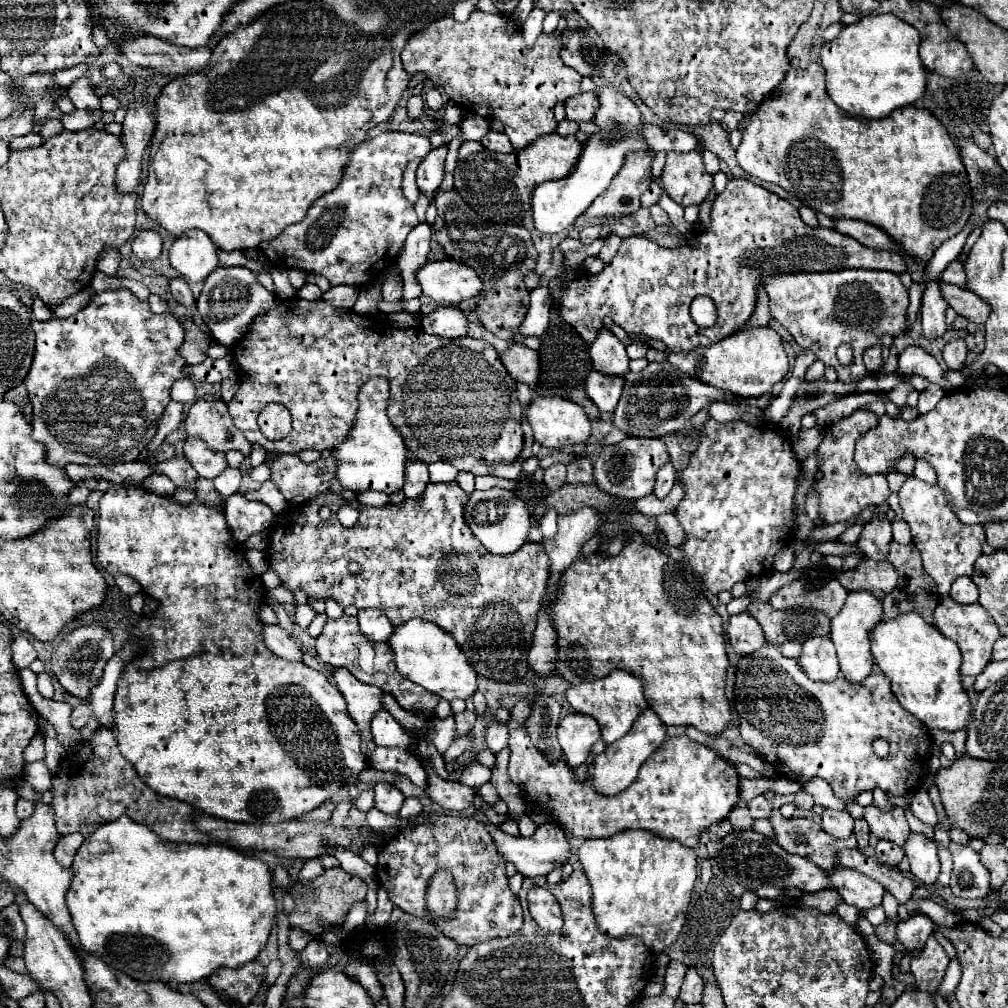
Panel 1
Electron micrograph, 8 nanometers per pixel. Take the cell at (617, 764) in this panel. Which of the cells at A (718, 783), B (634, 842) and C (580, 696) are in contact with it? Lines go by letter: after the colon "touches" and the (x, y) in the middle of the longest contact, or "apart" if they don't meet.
A: touches (632, 781)
B: apart
C: touches (629, 728)

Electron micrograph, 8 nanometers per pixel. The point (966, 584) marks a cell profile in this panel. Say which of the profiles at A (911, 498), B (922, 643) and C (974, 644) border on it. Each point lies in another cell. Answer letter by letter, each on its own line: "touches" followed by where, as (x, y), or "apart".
A: touches (955, 579)
B: apart
C: touches (959, 602)

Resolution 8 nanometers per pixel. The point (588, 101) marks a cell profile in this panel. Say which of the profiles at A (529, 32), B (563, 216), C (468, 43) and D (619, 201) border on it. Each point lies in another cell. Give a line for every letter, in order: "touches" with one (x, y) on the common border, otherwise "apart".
A: apart
B: touches (597, 106)
C: touches (572, 95)
D: apart

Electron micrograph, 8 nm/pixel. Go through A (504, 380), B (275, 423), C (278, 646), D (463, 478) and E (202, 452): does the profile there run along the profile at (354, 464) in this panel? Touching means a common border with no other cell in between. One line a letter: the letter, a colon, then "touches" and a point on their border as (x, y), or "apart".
A: touches (386, 411)
B: apart
C: apart
D: apart
E: apart

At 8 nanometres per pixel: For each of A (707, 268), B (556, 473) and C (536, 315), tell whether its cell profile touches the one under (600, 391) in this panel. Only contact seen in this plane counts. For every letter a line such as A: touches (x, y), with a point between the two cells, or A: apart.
A: apart
B: apart
C: apart

